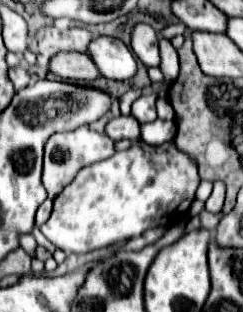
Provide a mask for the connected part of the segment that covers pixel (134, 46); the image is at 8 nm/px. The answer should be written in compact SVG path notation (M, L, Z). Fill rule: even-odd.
M137 24L131 36L131 50L135 56L145 64L145 66L159 66L161 56L159 56L159 40L157 34L151 26L147 24Z

